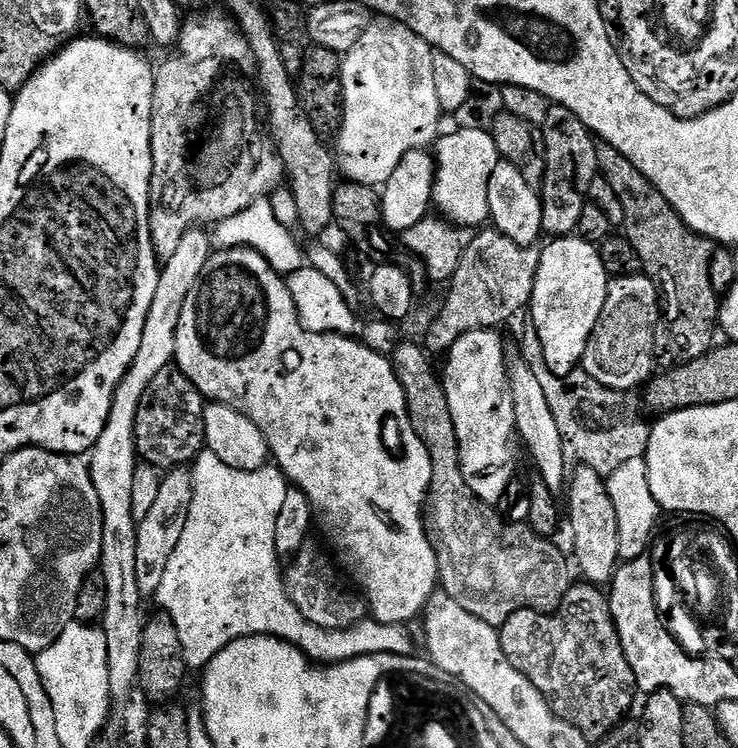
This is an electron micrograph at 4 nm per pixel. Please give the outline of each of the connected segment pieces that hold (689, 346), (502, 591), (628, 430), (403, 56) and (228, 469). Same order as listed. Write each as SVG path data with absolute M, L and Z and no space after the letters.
M603 142L597 143L596 153L600 163L599 175L610 187L614 194L620 196L624 210L623 235L628 237L630 246L638 250L638 258L643 271L656 281L662 293L662 323L656 330L656 359L661 369L677 368L686 362L694 362L694 358L702 358L713 347L712 335L718 332L721 301L718 299L714 286L710 284L710 262L714 251L713 241L699 236L692 230L670 206L670 202L653 186L646 174L626 158L614 146Z
M404 342L397 344L396 349L390 354L390 359L393 368L396 369L397 378L408 394L408 420L414 426L420 441L428 448L432 459L432 481L428 487L426 501L426 531L440 561L443 583L448 583L446 585L448 595L457 600L470 614L474 614L474 618L493 626L506 623L510 614L523 608L533 608L535 612L555 613L563 605L574 583L569 557L567 560L563 550L552 544L556 542L539 536L527 523L506 522L503 515L500 514L500 517L496 513L497 509L493 505L482 502L482 498L478 498L478 494L470 490L462 474L460 443L456 437L454 418L450 414L448 395L444 393L441 377L424 368L429 357L423 347L415 348L412 344L406 344Z
M530 318L524 320L522 326L522 352L521 355L534 370L538 382L545 391L546 402L554 420L558 425L558 432L562 437L563 460L569 468L588 466L594 468L601 476L607 478L612 476L619 466L625 462L633 461L634 458L645 457L648 452L651 425L634 418L620 420L612 426L600 428L588 424L583 416L584 404L608 404L616 398L611 388L607 388L595 376L590 376L583 368L578 367L569 375L560 376L554 374L545 362L545 354L542 350L541 339L538 338L537 327Z
M387 18L377 19L343 57L340 80L344 84L344 124L334 140L338 168L354 184L383 186L398 170L406 154L435 145L441 135L442 113L434 86L436 52L414 30Z
M207 450L200 453L194 461L194 479L196 489L194 490L194 502L190 502L190 518L186 518L186 530L182 530L182 538L179 539L178 546L175 547L174 554L167 563L166 574L163 575L162 584L158 587L154 597L155 603L161 604L163 615L169 616L174 622L174 626L178 626L178 638L182 638L182 650L184 651L184 660L187 662L189 669L203 670L207 668L210 661L217 656L222 649L230 642L234 642L243 636L277 636L280 640L286 640L289 644L293 644L300 649L309 660L319 662L321 665L341 664L347 660L353 660L359 656L377 656L378 654L394 654L395 656L413 655L412 636L408 633L409 629L402 624L379 624L374 619L365 618L363 622L357 624L355 628L343 628L342 630L330 630L322 626L314 626L314 622L310 622L302 614L302 610L298 610L298 606L294 606L294 602L288 596L288 585L286 583L285 573L282 571L281 557L276 554L274 546L274 526L278 526L278 514L282 514L282 502L288 493L290 482L284 477L284 473L275 466L265 466L259 468L256 472L243 472L242 470L234 470L234 466L226 466L226 462L222 462L222 458L218 458L214 453Z

